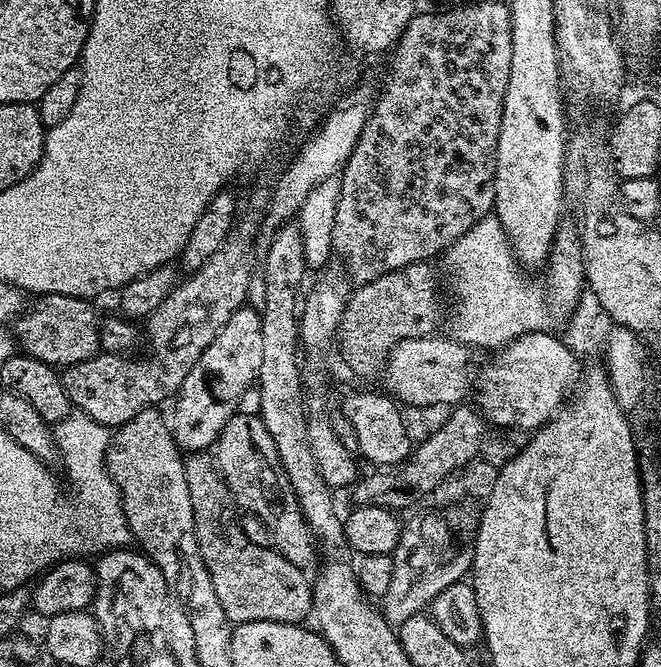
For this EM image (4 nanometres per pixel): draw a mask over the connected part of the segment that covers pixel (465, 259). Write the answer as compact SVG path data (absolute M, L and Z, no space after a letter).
M490 216L482 218L458 242L454 242L446 253L448 259L448 280L452 283L452 292L456 295L456 309L452 312L451 339L467 344L469 349L492 348L499 350L514 342L520 336L541 331L549 323L544 297L539 291L527 288L520 281L522 269L516 262L516 255L508 241L508 235L502 230L502 222Z

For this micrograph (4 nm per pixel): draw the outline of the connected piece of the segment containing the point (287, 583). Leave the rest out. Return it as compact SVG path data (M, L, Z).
M194 452L184 456L184 473L186 474L186 486L190 489L190 506L194 506L194 530L196 531L196 541L198 542L198 550L202 562L206 566L206 570L210 574L210 582L214 586L214 594L218 594L218 603L222 606L222 610L226 614L228 623L235 626L237 624L245 624L246 622L282 622L283 624L304 624L305 621L313 615L312 610L312 584L306 577L305 569L294 566L294 562L286 562L286 558L282 558L282 554L275 548L263 548L262 546L254 546L254 542L250 542L250 538L246 538L246 534L242 534L242 526L238 519L238 505L233 500L230 490L224 481L224 475L216 468L216 461L208 452Z

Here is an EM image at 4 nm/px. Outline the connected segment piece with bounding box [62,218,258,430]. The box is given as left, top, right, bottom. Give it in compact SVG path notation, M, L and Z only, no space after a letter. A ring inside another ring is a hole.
M237 219L232 225L232 235L218 250L218 254L210 257L210 262L202 266L197 272L185 275L177 283L165 300L160 303L158 310L154 310L146 317L146 344L152 351L149 360L128 360L127 355L101 351L88 360L77 364L69 364L63 369L62 379L64 389L68 395L69 405L75 411L94 418L94 422L104 425L109 430L115 430L121 424L130 422L143 408L160 406L164 399L175 397L179 392L186 374L198 362L198 358L214 342L218 330L230 322L230 314L245 307L248 296L248 287L252 284L252 238L258 232L258 224L252 220Z

